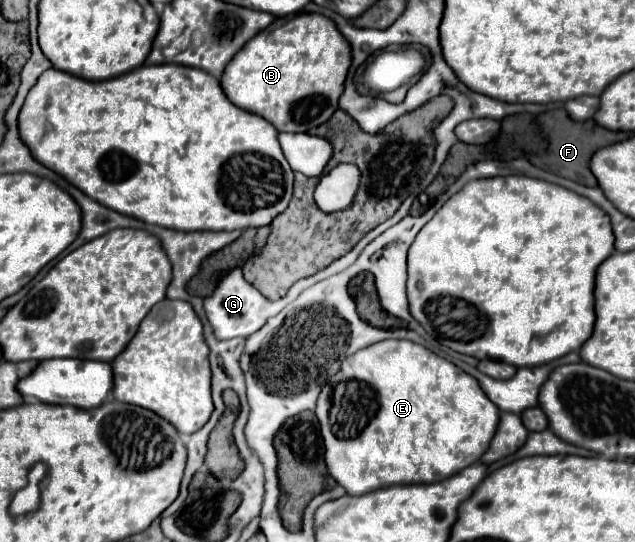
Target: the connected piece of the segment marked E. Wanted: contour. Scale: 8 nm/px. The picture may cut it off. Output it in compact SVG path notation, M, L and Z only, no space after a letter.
M383 340L383 342L371 344L367 348L361 348L355 354L347 356L341 362L339 372L335 376L331 376L331 380L327 380L327 384L323 386L323 390L317 398L315 414L317 414L317 420L319 420L319 430L321 430L321 436L323 436L323 444L325 444L327 470L335 478L335 482L341 484L347 490L347 494L353 494L353 496L367 494L367 492L373 492L377 488L385 488L385 486L393 486L393 484L439 482L439 480L449 478L451 474L457 474L459 470L467 468L469 464L473 464L481 458L481 454L489 448L489 442L491 442L491 438L495 434L495 428L497 428L497 422L499 422L499 408L495 408L495 404L491 404L491 400L487 400L487 396L483 394L483 390L479 388L479 384L473 376L469 376L467 372L463 372L455 364L447 362L445 358L433 354L425 346L415 344L411 340Z

